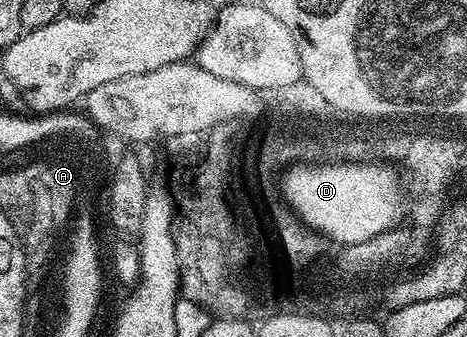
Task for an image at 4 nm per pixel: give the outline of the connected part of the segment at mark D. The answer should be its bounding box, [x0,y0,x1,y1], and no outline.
[284,162,402,244]

